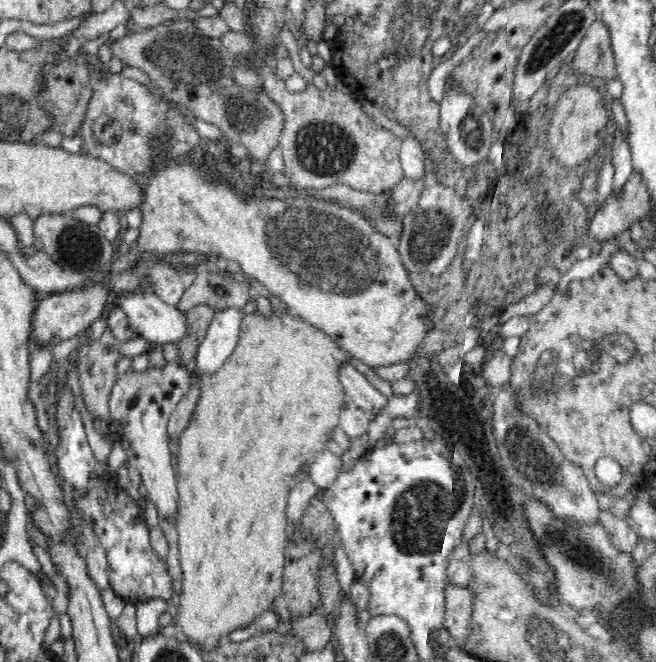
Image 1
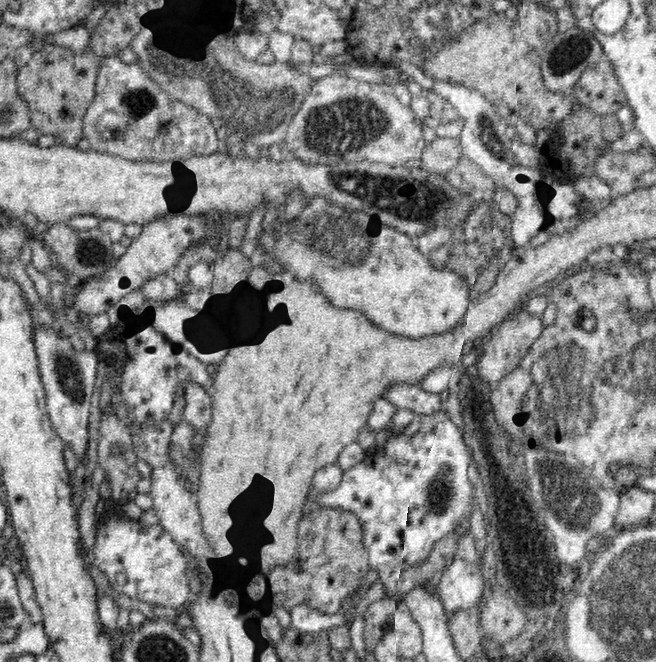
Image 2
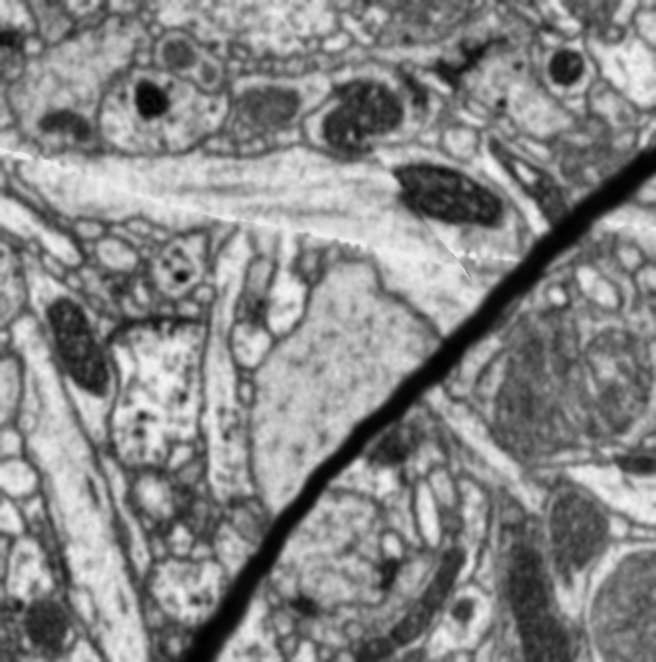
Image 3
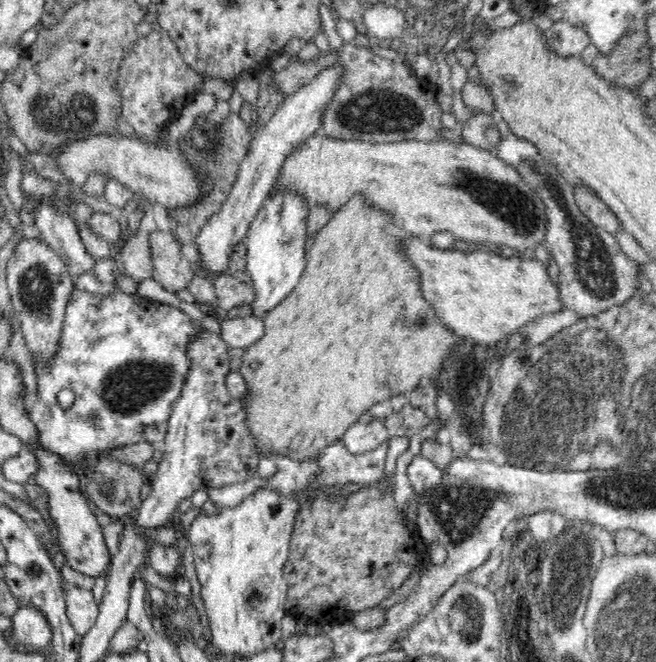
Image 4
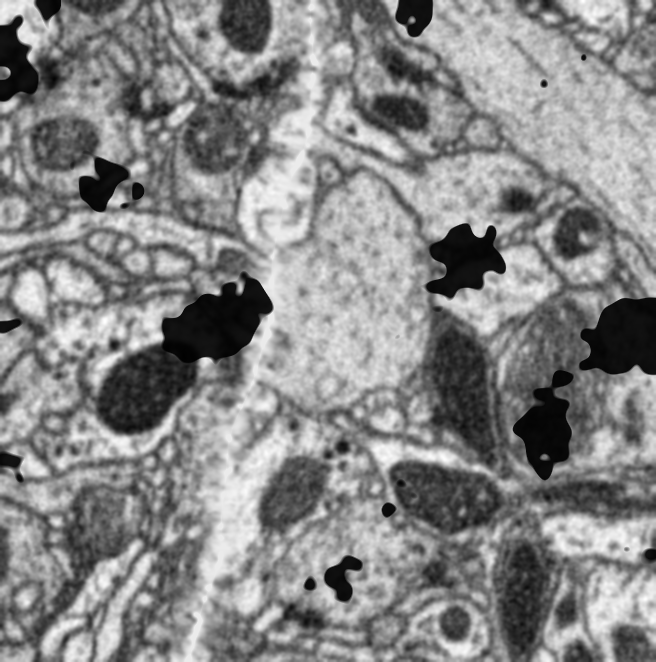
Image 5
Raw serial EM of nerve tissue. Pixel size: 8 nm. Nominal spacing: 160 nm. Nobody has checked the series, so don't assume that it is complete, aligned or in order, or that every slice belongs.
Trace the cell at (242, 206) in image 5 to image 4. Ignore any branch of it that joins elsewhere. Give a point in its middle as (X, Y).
(276, 245)

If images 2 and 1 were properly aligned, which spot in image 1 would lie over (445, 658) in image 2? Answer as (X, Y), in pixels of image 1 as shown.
(436, 652)

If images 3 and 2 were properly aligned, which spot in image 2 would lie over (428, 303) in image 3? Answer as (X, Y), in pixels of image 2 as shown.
(391, 288)

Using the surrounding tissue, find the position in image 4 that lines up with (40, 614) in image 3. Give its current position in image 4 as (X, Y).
(28, 566)

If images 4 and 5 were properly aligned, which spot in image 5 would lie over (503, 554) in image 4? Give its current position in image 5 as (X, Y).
(497, 555)

